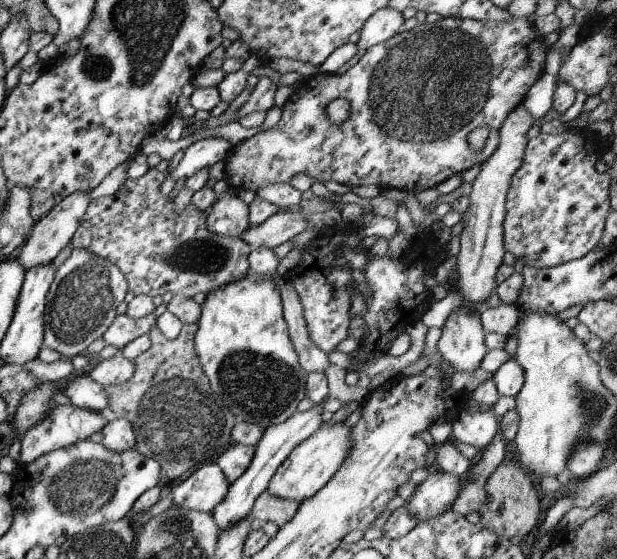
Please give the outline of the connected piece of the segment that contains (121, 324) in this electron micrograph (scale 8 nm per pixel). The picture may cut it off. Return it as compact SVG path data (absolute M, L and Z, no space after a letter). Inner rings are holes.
M153 312L143 318L131 318L125 314L116 315L100 338L107 346L113 346L120 352L127 343L144 333L147 334L154 323L156 317Z

